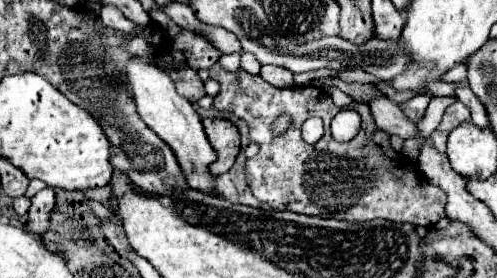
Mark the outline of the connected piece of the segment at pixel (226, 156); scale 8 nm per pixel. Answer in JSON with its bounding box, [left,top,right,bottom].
[203,119,239,175]

